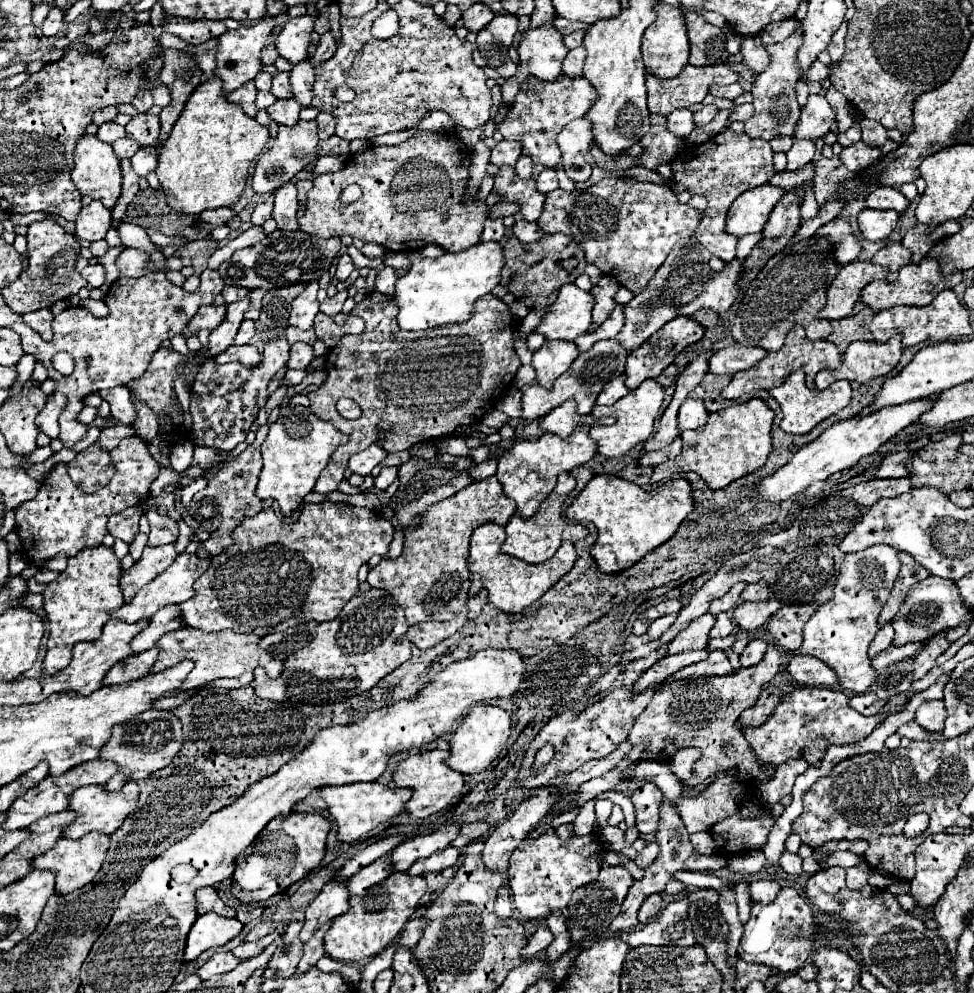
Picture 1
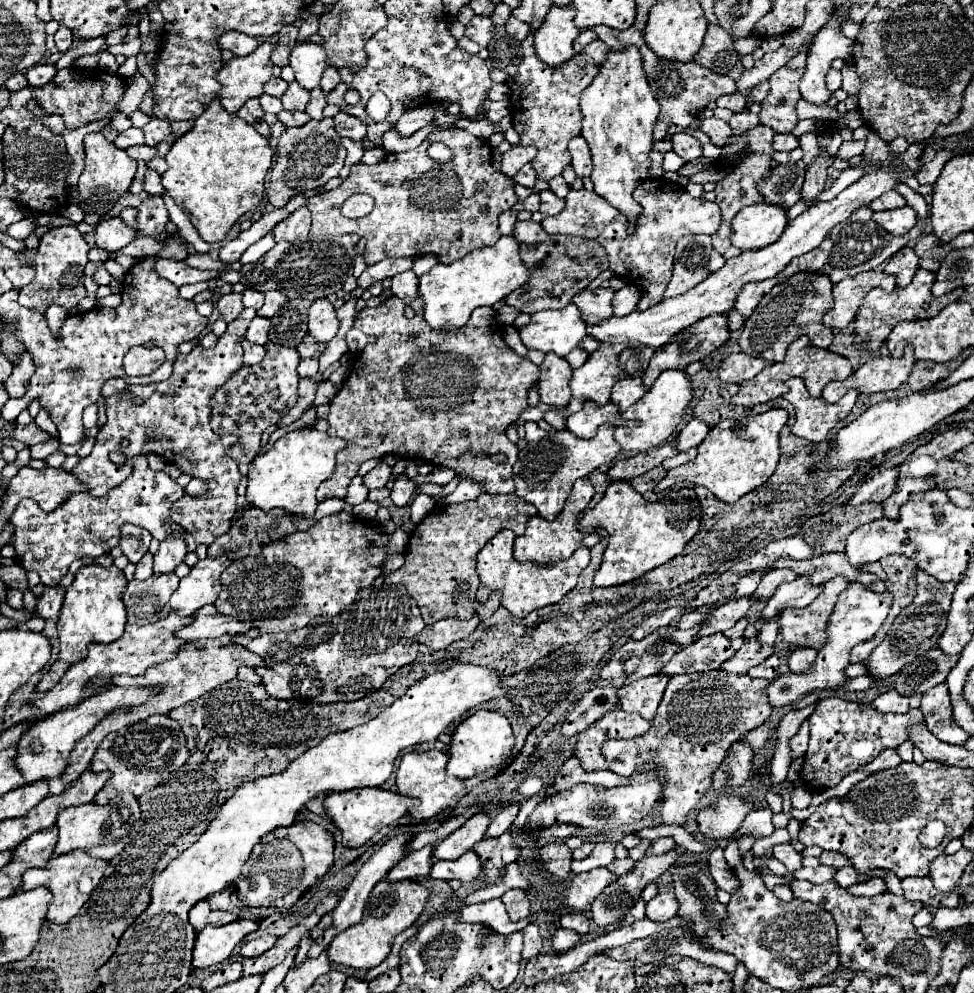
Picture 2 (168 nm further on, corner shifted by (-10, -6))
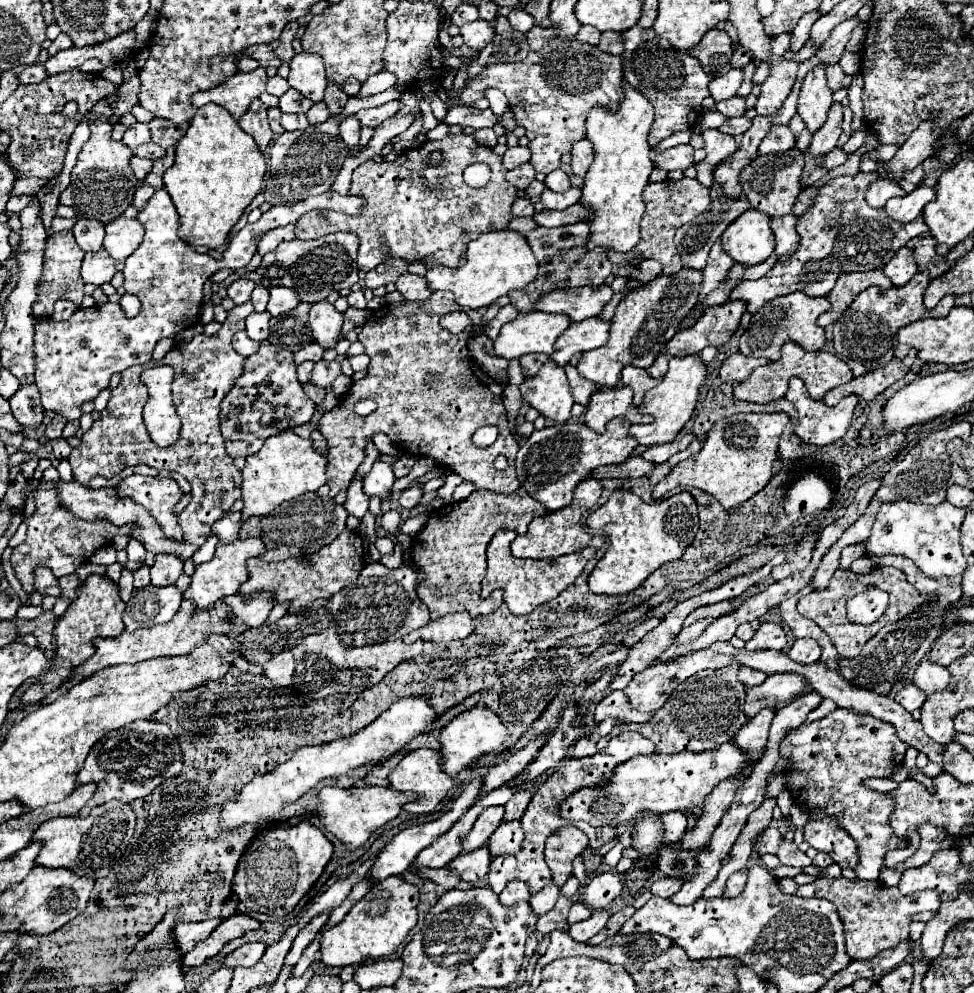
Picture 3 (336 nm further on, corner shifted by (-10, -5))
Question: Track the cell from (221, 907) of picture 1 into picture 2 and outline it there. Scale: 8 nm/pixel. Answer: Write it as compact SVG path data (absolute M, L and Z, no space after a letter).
M208 901L196 903L196 905L190 909L190 913L188 913L188 921L190 921L190 925L194 927L196 933L200 933L206 925L216 925L216 927L220 927L220 925L226 925L226 923L236 921L236 919L238 919L238 915L234 915L234 913L208 909Z

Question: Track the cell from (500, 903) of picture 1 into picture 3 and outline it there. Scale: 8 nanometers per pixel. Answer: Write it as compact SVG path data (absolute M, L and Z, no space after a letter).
M512 880L506 884L506 888L500 892L500 904L502 906L512 906L512 904L518 904L518 902L530 902L532 894L528 890L528 886L520 880Z

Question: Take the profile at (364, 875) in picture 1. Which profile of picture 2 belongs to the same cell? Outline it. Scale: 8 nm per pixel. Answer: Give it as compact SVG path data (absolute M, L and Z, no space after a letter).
M426 845L420 851L410 851L390 873L388 877L392 877L394 881L400 879L416 879L416 877L426 877L434 865L432 861L432 853L434 853L434 845Z

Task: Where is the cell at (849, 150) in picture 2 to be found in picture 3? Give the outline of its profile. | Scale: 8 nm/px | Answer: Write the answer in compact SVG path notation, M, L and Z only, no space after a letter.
M836 146L828 156L824 156L824 160L822 160L822 166L824 168L836 168L836 166L840 166L840 164L844 164L848 160L848 154L840 148L840 146Z

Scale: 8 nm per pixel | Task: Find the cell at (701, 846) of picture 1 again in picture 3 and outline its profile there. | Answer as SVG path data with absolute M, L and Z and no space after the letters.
M742 868L742 870L734 872L728 878L728 884L726 884L726 890L724 890L726 898L734 898L734 896L738 896L744 890L744 886L746 886L746 874L748 874L748 870Z

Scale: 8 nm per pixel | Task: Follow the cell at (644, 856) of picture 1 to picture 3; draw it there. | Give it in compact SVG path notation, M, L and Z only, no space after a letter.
M666 812L662 814L662 824L664 824L664 834L662 834L662 842L664 844L674 844L682 838L682 834L686 832L686 816L684 812Z

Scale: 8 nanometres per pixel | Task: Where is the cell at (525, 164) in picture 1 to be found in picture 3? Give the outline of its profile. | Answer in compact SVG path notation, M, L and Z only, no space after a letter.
M522 164L520 168L510 170L506 174L506 180L518 190L526 190L530 186L530 182L534 180L534 176L536 176L536 170L532 168L532 164Z

